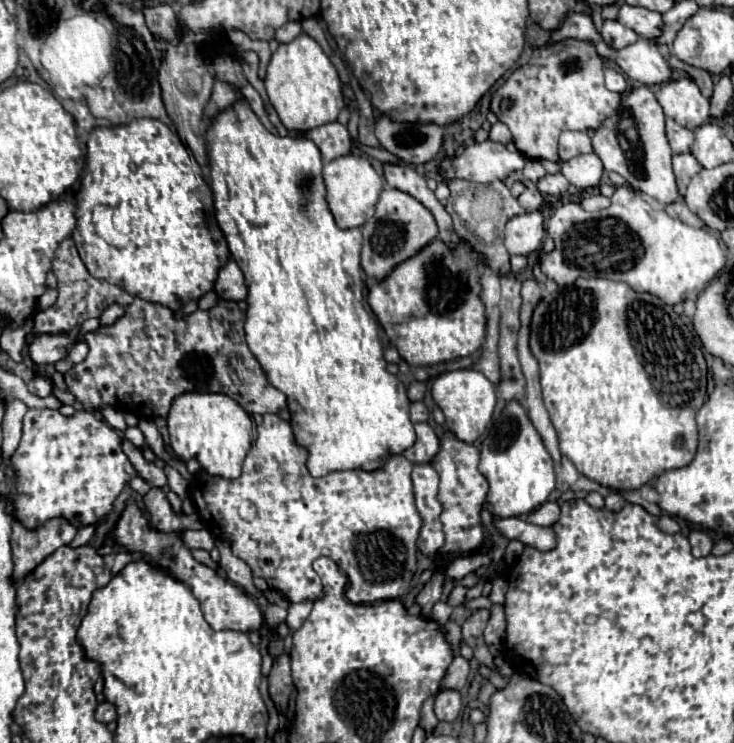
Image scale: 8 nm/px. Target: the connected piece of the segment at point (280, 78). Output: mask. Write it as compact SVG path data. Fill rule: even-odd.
M301 33L291 43L279 45L279 49L273 53L267 67L265 89L283 125L295 131L309 131L323 123L337 121L339 111L345 107L341 79L335 65L319 47L319 43L313 41L307 33Z

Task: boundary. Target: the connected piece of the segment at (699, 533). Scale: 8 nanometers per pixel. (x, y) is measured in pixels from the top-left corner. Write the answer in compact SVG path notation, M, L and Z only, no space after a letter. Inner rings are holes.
M693 529L689 535L689 541L691 541L695 557L705 557L713 549L713 537L703 529Z

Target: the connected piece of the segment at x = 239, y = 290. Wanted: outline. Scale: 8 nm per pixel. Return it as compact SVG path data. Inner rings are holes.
M233 259L225 267L221 267L215 283L215 293L221 299L231 299L231 301L243 301L247 297L247 285L243 273Z

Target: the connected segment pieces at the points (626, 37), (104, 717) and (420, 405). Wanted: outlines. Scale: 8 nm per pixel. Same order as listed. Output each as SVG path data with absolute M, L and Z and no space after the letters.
M605 21L601 27L601 35L607 41L607 45L611 45L615 49L627 47L639 39L639 35L633 29L621 25L619 21Z
M103 701L103 703L99 703L99 707L97 707L97 711L95 711L95 717L97 717L97 721L101 721L101 723L111 723L113 719L117 719L117 709L115 709L113 703Z
M417 401L417 403L411 403L409 415L411 415L411 421L413 421L413 423L421 423L421 421L427 421L429 411L427 411L427 407L425 407L423 401Z

